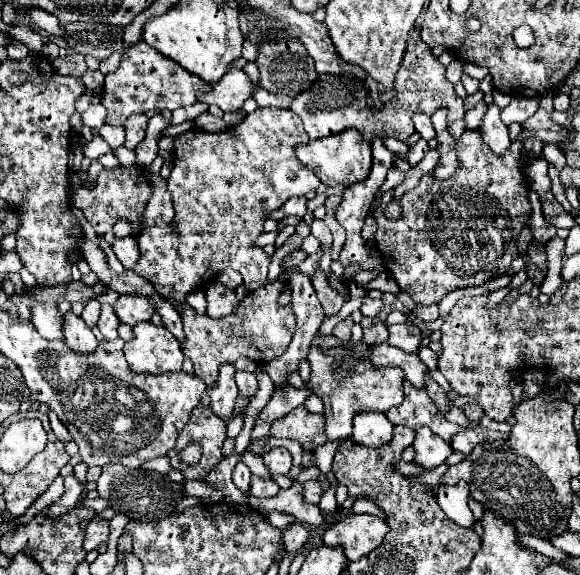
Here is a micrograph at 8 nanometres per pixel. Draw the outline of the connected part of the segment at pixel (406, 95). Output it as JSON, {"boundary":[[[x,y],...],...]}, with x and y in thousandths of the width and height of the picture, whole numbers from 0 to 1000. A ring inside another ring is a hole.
{"boundary":[[[714,47],[707,68],[703,68],[703,85],[693,106],[693,117],[686,123],[683,137],[683,165],[662,179],[659,190],[638,190],[631,172],[634,172],[634,151],[628,141],[617,141],[610,134],[593,134],[593,130],[548,130],[548,137],[538,144],[538,151],[524,162],[517,162],[500,190],[521,207],[524,224],[534,242],[555,242],[579,235],[593,224],[617,224],[621,235],[631,245],[645,245],[648,238],[666,242],[666,238],[683,238],[700,245],[710,235],[710,200],[714,197],[734,197],[745,200],[752,190],[769,186],[772,190],[772,216],[800,203],[800,183],[797,172],[786,165],[783,148],[769,137],[769,117],[755,106],[755,99],[745,96],[745,85],[731,78],[724,68],[724,47]]]}

